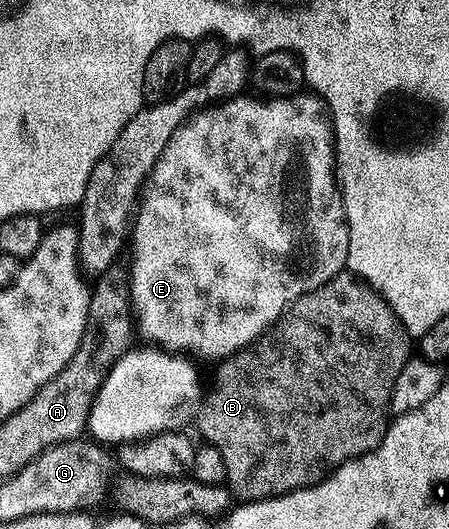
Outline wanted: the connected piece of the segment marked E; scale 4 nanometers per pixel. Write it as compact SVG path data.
M241 94L233 96L231 100L225 100L217 103L215 106L205 106L192 113L183 124L180 124L174 130L174 134L170 138L170 142L166 142L166 146L162 150L162 154L156 160L156 164L152 167L152 173L144 182L142 195L138 200L138 207L134 212L134 223L130 228L130 252L132 248L132 276L130 275L130 299L132 302L132 310L134 313L134 328L137 333L140 332L145 336L147 343L152 346L159 346L173 354L183 354L189 358L197 358L201 356L204 360L212 360L211 362L219 362L225 356L232 356L238 350L242 350L247 344L253 344L257 338L267 332L281 316L287 313L290 305L297 300L302 294L306 294L310 290L318 290L318 286L322 286L326 282L330 282L330 278L334 278L339 272L345 271L348 262L348 247L350 246L350 234L348 233L348 223L346 222L346 210L344 209L344 194L340 191L338 183L338 157L336 155L336 145L334 143L333 120L325 101L316 94L297 94L295 96L281 96L279 98L264 98L268 100L259 100L256 96L248 96L249 94Z

